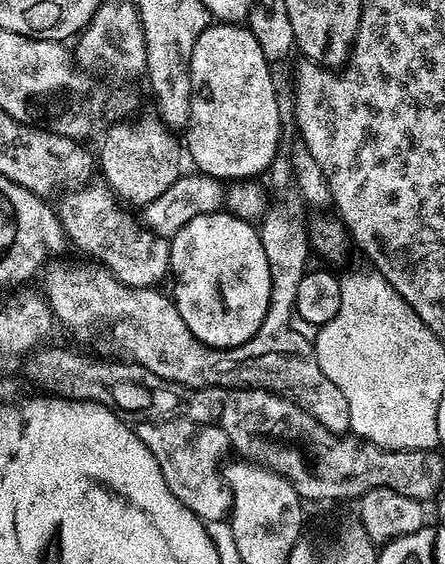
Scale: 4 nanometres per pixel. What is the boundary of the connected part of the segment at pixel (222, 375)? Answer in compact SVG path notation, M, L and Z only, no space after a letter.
M300 197L281 198L277 203L270 205L265 213L259 219L259 233L261 243L263 244L263 253L267 255L267 268L271 268L271 300L267 308L267 316L263 320L263 324L255 332L255 336L251 336L251 340L247 340L243 344L233 346L229 350L216 350L213 346L203 344L191 332L191 328L187 328L187 324L183 324L183 316L179 316L177 305L173 302L172 297L168 293L160 294L162 291L157 288L138 288L136 286L125 285L122 279L108 269L102 268L97 264L89 264L93 266L57 266L45 278L45 288L43 294L48 299L49 306L52 310L53 317L58 323L61 322L65 326L70 326L73 330L89 330L96 322L113 322L113 342L122 350L126 359L138 362L143 368L147 368L151 372L155 372L155 376L163 376L163 380L175 380L175 384L183 384L184 386L236 386L238 388L256 388L258 390L272 390L274 394L282 394L283 397L291 399L292 402L302 406L311 416L315 416L315 420L319 420L319 424L323 424L323 428L327 428L336 434L345 434L349 430L349 417L347 416L347 400L343 400L343 392L339 392L339 388L335 388L335 384L331 384L331 380L327 380L327 376L323 376L323 372L317 363L317 355L313 352L310 339L299 336L299 332L295 332L295 328L291 328L290 318L294 315L294 306L296 304L296 290L299 288L301 279L307 273L305 261L311 255L311 247L309 244L309 228L307 225L307 217L305 218L306 203Z

